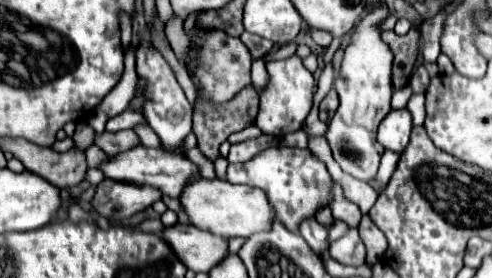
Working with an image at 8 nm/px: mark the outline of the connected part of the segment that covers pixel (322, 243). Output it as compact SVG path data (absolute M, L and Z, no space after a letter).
M306 219L300 225L300 235L306 239L306 243L312 247L314 253L322 255L328 249L328 229L322 227L316 219Z

